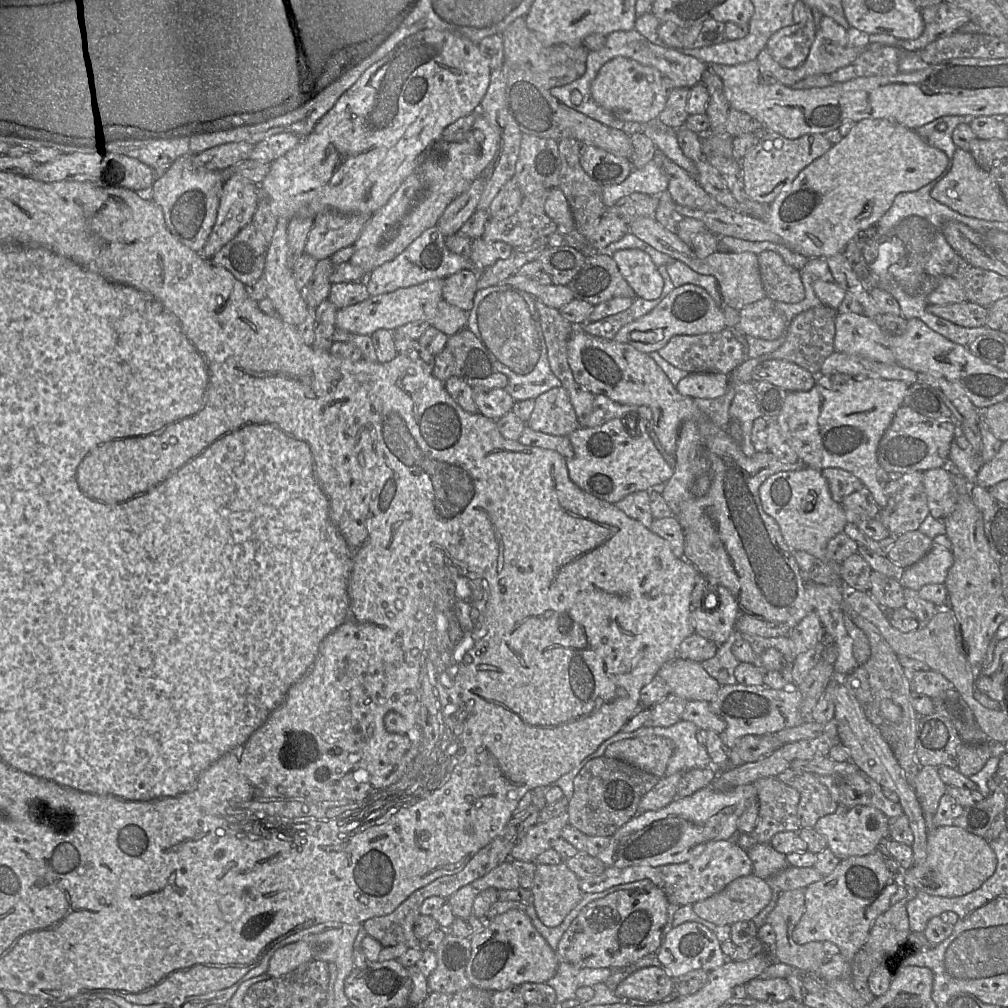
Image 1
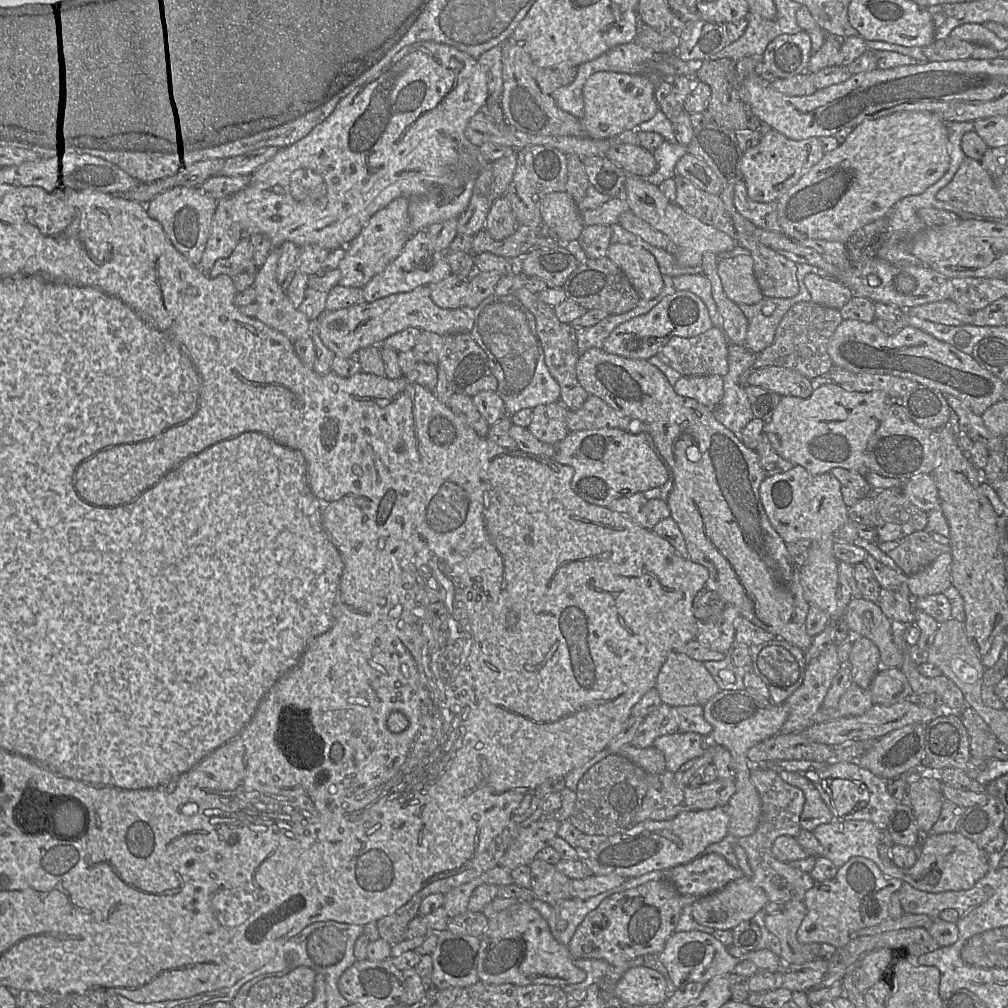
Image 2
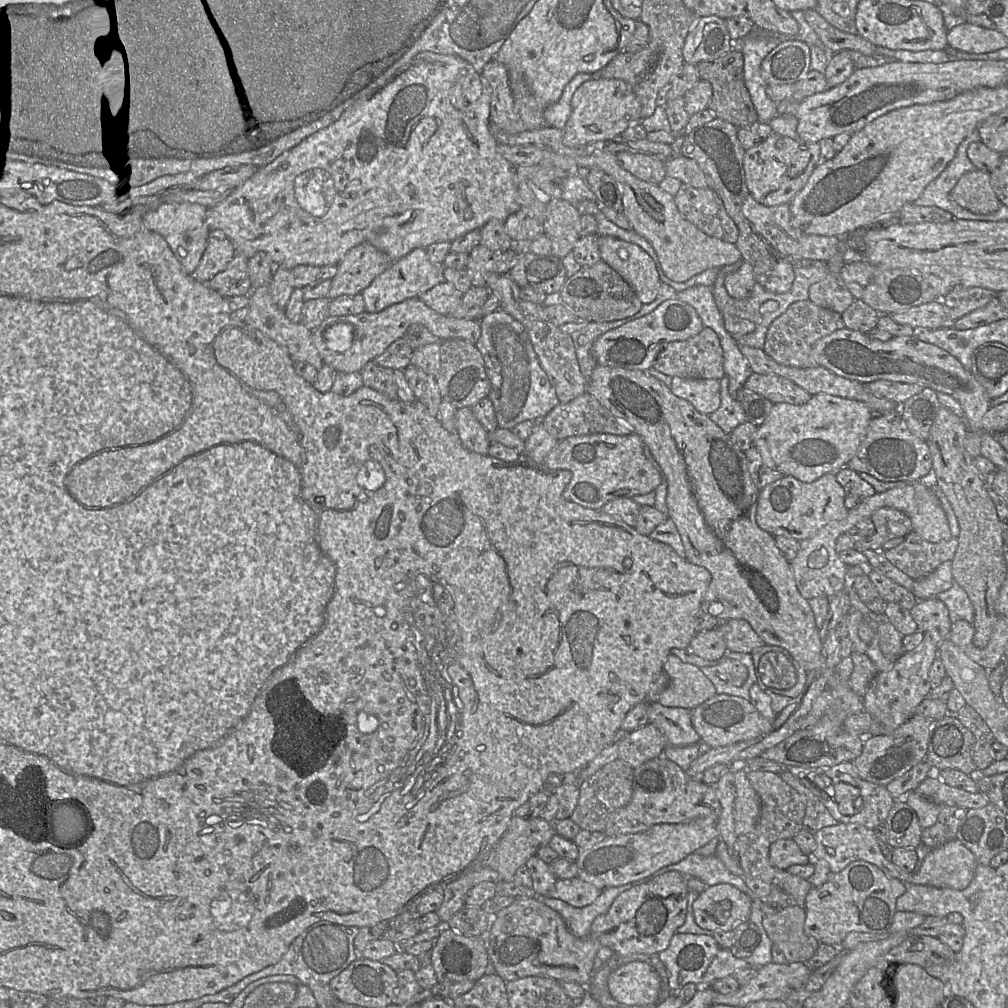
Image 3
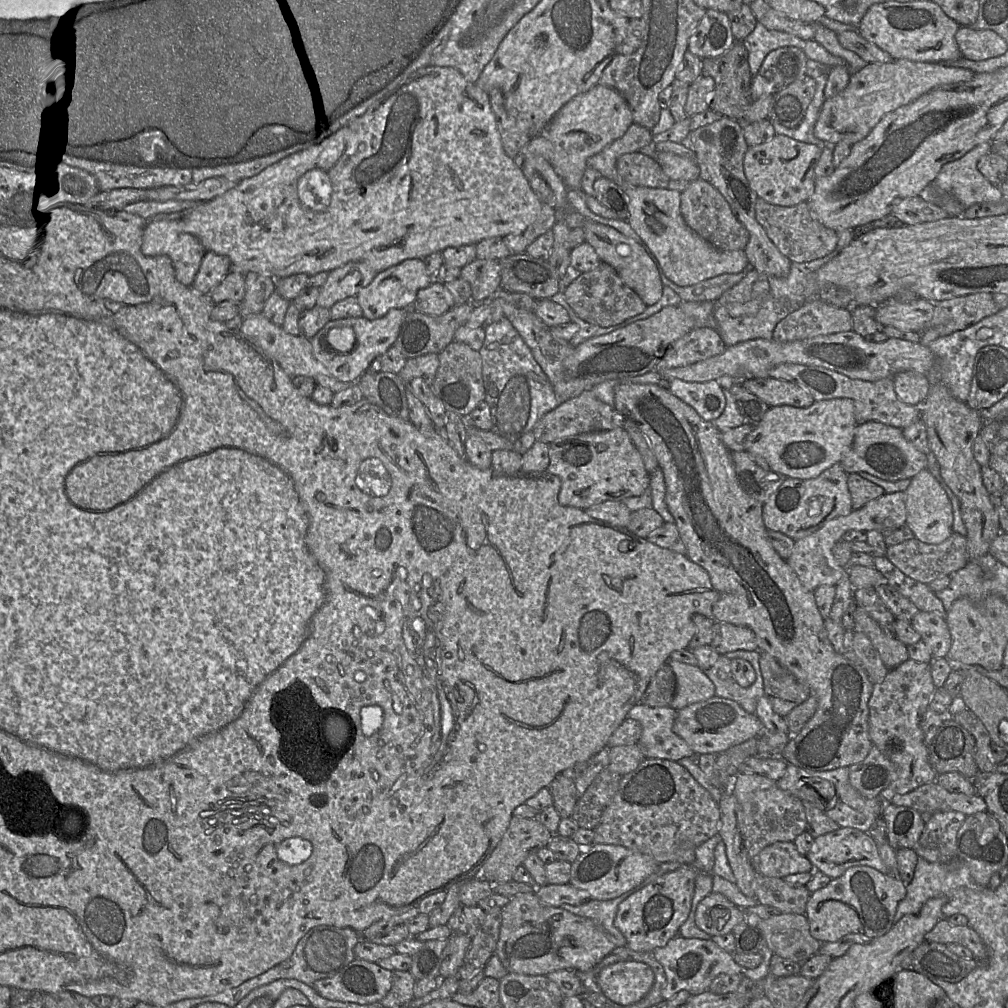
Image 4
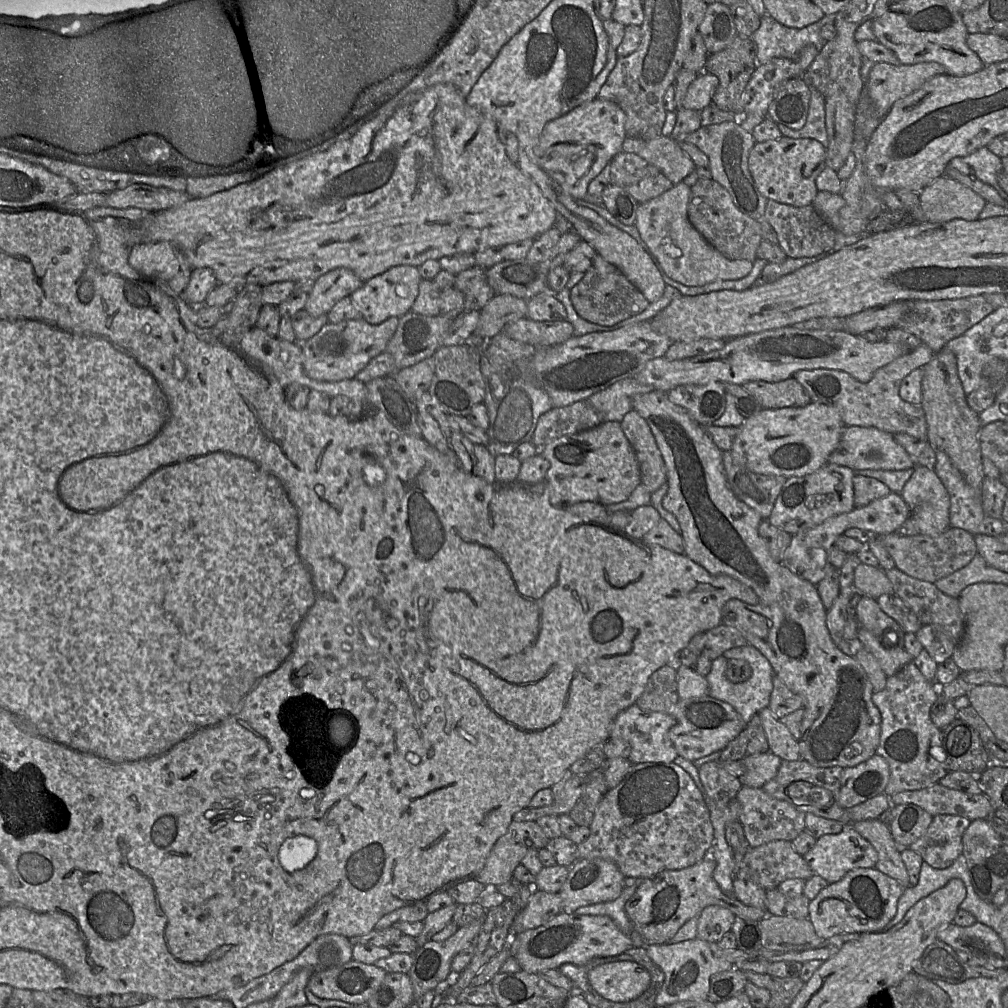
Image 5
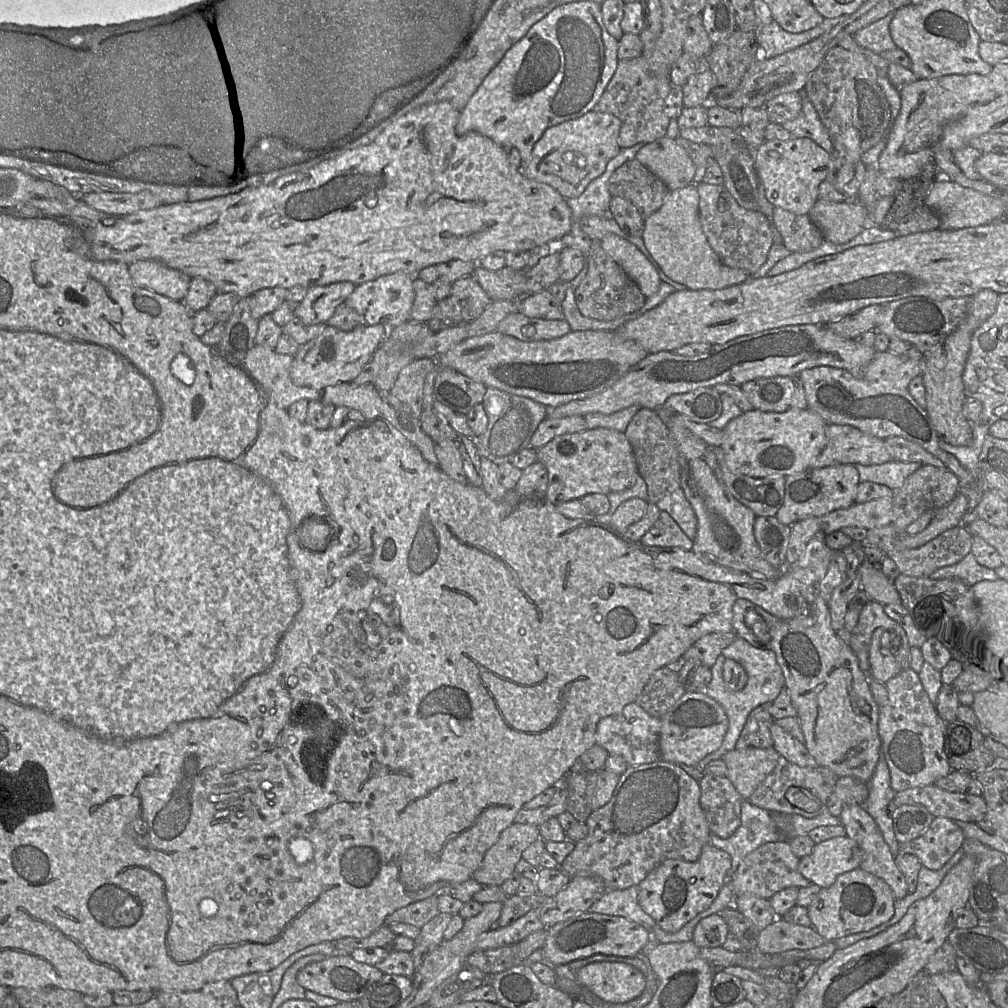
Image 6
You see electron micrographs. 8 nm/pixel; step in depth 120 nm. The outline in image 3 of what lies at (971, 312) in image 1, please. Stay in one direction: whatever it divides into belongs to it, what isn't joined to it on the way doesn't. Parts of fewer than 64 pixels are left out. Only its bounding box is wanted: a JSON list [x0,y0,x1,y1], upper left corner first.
[888,299,953,329]

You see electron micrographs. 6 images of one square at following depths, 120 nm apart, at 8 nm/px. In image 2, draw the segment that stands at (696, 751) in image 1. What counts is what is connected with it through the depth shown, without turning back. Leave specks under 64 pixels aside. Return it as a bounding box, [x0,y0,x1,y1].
[653,732,704,773]

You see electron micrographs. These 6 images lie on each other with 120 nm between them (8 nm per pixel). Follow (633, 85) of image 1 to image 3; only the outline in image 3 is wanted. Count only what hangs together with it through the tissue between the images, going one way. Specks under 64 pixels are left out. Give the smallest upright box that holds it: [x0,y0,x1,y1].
[563,78,641,147]

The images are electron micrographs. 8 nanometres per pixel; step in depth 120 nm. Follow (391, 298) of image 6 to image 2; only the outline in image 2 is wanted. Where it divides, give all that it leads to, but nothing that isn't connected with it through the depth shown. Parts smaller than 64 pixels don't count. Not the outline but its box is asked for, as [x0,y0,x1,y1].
[363,230,451,302]

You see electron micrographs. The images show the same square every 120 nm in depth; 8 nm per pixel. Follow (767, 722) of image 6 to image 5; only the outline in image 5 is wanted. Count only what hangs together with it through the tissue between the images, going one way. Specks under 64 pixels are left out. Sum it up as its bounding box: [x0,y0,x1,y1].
[720,714,769,762]

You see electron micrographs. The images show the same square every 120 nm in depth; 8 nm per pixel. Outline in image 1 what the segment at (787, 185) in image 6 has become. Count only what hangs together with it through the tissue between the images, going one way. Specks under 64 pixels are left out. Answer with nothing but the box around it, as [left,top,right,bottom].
[740,131,832,203]

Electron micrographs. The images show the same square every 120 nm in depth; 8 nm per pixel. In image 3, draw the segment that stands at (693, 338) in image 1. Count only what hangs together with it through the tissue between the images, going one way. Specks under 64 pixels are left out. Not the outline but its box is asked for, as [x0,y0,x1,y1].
[653,327,724,379]

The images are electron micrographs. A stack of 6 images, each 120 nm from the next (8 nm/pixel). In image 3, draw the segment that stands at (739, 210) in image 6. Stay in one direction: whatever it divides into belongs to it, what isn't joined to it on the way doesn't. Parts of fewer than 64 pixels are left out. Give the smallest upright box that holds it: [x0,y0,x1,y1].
[674,183,739,244]

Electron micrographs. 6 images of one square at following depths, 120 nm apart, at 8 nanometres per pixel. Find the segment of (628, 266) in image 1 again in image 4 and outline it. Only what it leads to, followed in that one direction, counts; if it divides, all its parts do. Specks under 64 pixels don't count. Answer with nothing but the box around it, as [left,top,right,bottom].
[582,220,663,306]

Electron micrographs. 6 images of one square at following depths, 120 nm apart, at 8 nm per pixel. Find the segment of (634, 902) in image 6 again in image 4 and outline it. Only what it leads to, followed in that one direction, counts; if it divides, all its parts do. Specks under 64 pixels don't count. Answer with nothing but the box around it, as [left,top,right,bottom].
[560,889,633,947]

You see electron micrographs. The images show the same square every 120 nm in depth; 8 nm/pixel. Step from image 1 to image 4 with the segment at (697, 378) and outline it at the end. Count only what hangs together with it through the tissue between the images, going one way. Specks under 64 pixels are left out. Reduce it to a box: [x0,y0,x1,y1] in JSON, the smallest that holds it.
[667,378,725,421]

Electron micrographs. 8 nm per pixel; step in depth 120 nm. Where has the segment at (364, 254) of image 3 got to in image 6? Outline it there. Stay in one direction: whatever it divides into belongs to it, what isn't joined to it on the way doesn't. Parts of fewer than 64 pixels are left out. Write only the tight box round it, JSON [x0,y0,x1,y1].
[296,281,356,325]

